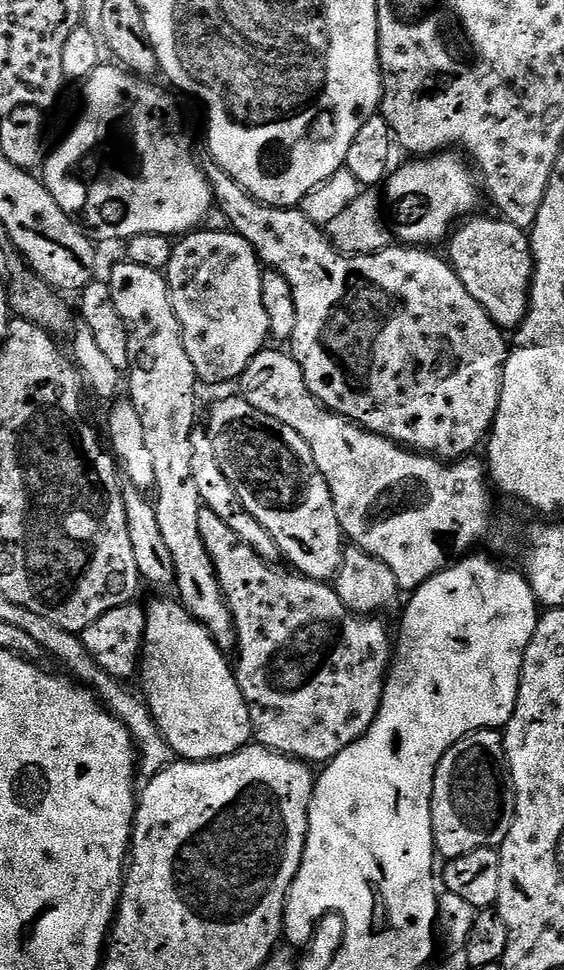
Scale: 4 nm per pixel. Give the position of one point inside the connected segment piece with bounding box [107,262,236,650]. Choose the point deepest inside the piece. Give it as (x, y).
(163, 383)

